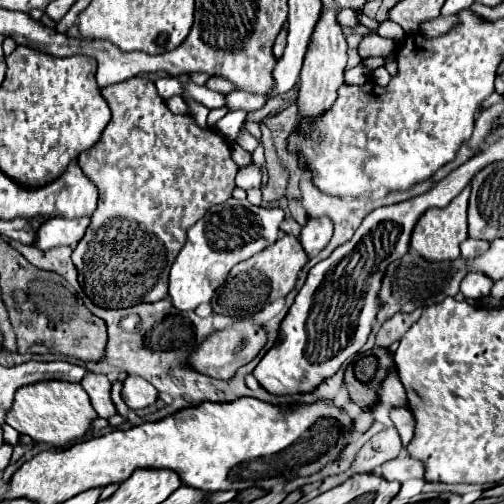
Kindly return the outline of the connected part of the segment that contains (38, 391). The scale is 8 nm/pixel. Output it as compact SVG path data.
M47 380L23 386L15 392L15 400L5 416L5 424L15 428L19 434L31 436L35 442L47 442L55 448L63 448L71 440L81 438L95 418L97 414L81 384Z

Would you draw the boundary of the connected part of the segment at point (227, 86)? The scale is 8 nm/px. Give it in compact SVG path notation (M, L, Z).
M213 76L213 78L207 82L207 88L213 90L213 92L221 92L221 94L229 94L231 90L235 90L235 86L231 88L231 82L227 82L225 78L219 78L219 76Z

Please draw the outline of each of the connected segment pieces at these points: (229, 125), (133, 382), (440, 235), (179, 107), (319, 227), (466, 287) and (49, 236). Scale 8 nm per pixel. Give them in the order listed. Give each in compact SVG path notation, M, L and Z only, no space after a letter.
M231 110L227 116L223 116L217 122L215 130L219 130L219 134L223 134L227 140L235 140L235 136L239 134L245 118L247 118L245 110Z
M127 376L127 380L123 382L123 402L131 408L131 410L139 410L139 408L147 408L151 404L155 404L159 392L143 378L139 376Z
M469 186L459 196L451 200L445 208L427 210L421 214L419 224L411 232L411 250L415 250L425 260L455 260L459 258L459 244L467 238L467 200L469 200Z
M171 96L171 98L167 98L165 104L167 104L167 108L169 108L173 114L189 114L187 104L185 104L179 96Z
M327 216L321 218L309 218L309 222L303 226L299 242L307 254L315 254L327 246L333 234L333 224Z
M471 272L465 276L465 280L461 282L461 292L465 298L473 298L473 300L479 300L479 298L485 298L489 296L489 290L491 290L493 282L483 276L483 274L477 274L477 272Z
M49 218L37 234L35 246L49 250L53 246L71 246L75 248L83 238L91 218Z

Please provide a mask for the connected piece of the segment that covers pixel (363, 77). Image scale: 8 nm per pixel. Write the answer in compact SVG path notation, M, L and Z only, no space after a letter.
M359 64L359 66L355 66L355 68L351 68L351 70L345 72L345 82L347 82L347 84L357 84L357 86L361 86L361 84L365 84L367 80L371 80L371 70L367 70L363 64Z

